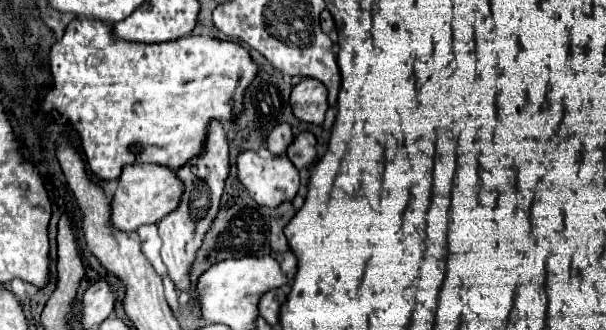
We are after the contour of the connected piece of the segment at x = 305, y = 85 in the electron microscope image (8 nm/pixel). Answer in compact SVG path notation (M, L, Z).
M304 77L290 95L290 105L292 105L292 113L304 121L304 123L312 123L312 125L322 125L326 111L328 111L328 91L322 83L318 83L316 79L308 79Z

